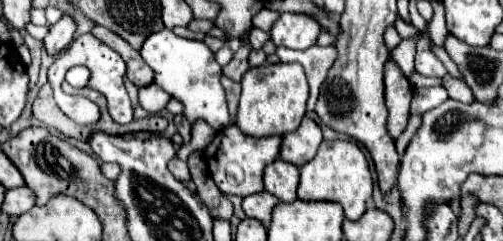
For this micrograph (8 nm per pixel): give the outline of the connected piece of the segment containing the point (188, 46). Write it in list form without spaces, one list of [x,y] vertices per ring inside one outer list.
[[[161,29],[159,33],[147,37],[139,53],[155,73],[153,81],[171,97],[183,103],[183,115],[189,125],[193,125],[195,121],[205,121],[216,131],[229,125],[225,89],[221,85],[221,67],[203,41],[183,39],[169,29]]]

